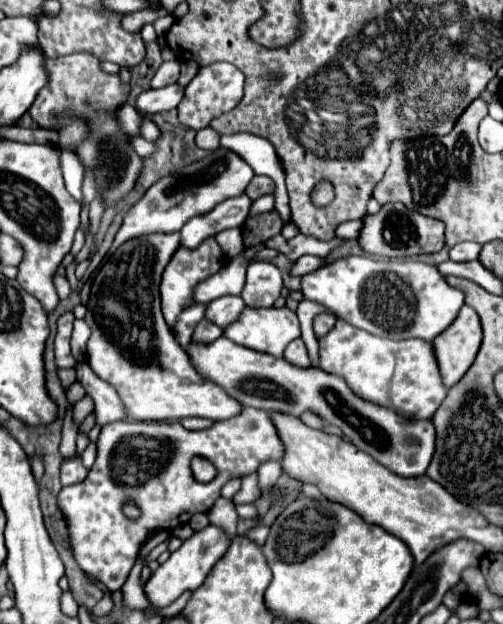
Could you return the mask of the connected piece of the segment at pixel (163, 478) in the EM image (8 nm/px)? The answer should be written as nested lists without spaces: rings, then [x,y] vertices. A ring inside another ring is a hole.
[[[244,408],[240,416],[234,416],[232,420],[224,420],[220,424],[214,424],[208,430],[190,432],[180,422],[112,422],[102,426],[100,438],[98,438],[98,456],[96,462],[88,474],[88,478],[82,484],[74,484],[68,488],[62,488],[58,494],[60,510],[64,512],[68,520],[70,540],[72,540],[72,554],[80,568],[100,580],[110,592],[120,590],[130,574],[130,568],[136,560],[136,552],[140,550],[140,544],[144,542],[144,536],[152,532],[152,528],[164,528],[174,530],[180,524],[186,524],[192,514],[196,512],[208,512],[212,504],[220,498],[220,488],[230,478],[242,478],[246,474],[252,474],[258,470],[262,462],[268,460],[282,460],[284,456],[284,444],[276,432],[276,426],[268,412],[256,410],[256,408]],[[194,456],[208,458],[216,468],[218,476],[212,484],[200,484],[194,480],[190,470],[190,460]],[[126,498],[136,500],[136,504],[142,510],[142,518],[132,522],[122,514],[122,502]]]

